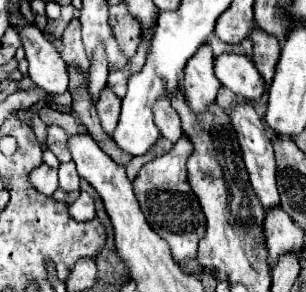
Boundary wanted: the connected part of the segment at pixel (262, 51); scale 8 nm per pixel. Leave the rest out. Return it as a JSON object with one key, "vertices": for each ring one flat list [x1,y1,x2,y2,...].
{"vertices":[[256,28,250,34,252,40,252,60,258,68,258,72,262,74,262,78,266,80,266,84,272,82,274,76,274,68,278,64,278,56,280,56,280,44,276,40,276,36,268,36,266,32,256,32]]}

